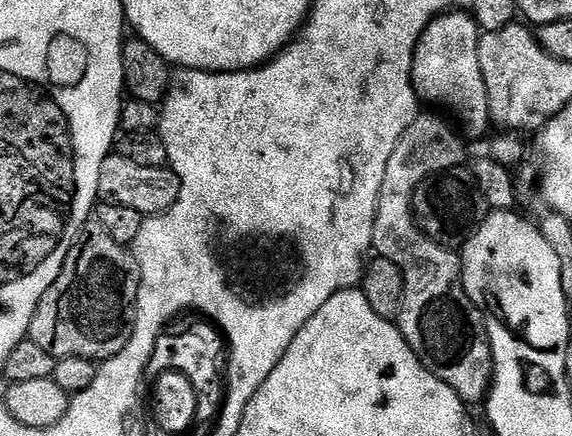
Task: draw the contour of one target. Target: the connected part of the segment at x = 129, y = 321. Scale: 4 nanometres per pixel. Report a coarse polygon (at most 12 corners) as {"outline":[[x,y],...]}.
{"outline":[[84,223],[28,338],[57,360],[135,334],[130,248]]}

